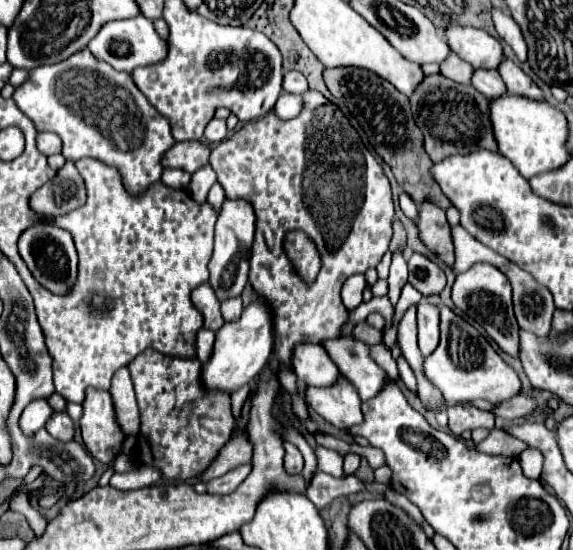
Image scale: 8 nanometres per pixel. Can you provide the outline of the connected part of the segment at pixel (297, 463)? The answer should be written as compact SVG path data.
M285 441L285 457L287 457L285 471L289 475L299 475L303 471L303 457L297 451L297 447L293 443L289 443L289 441Z

